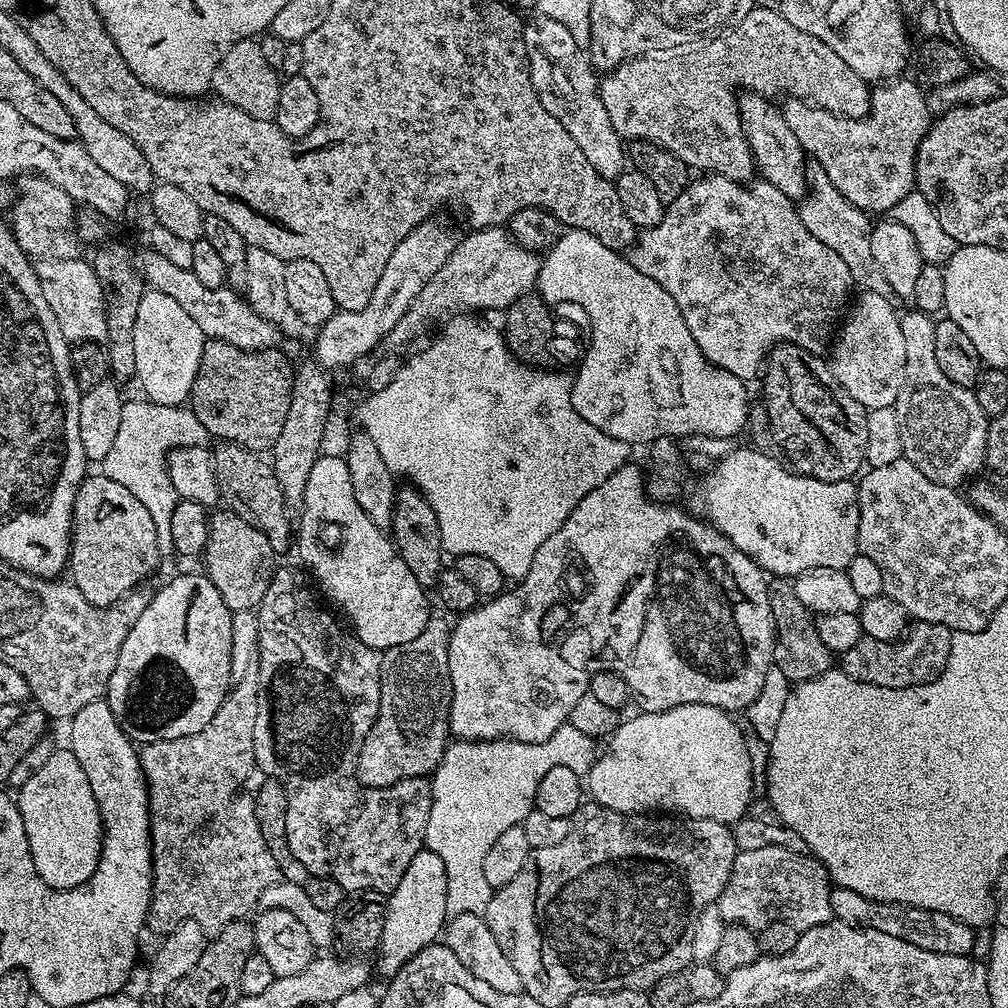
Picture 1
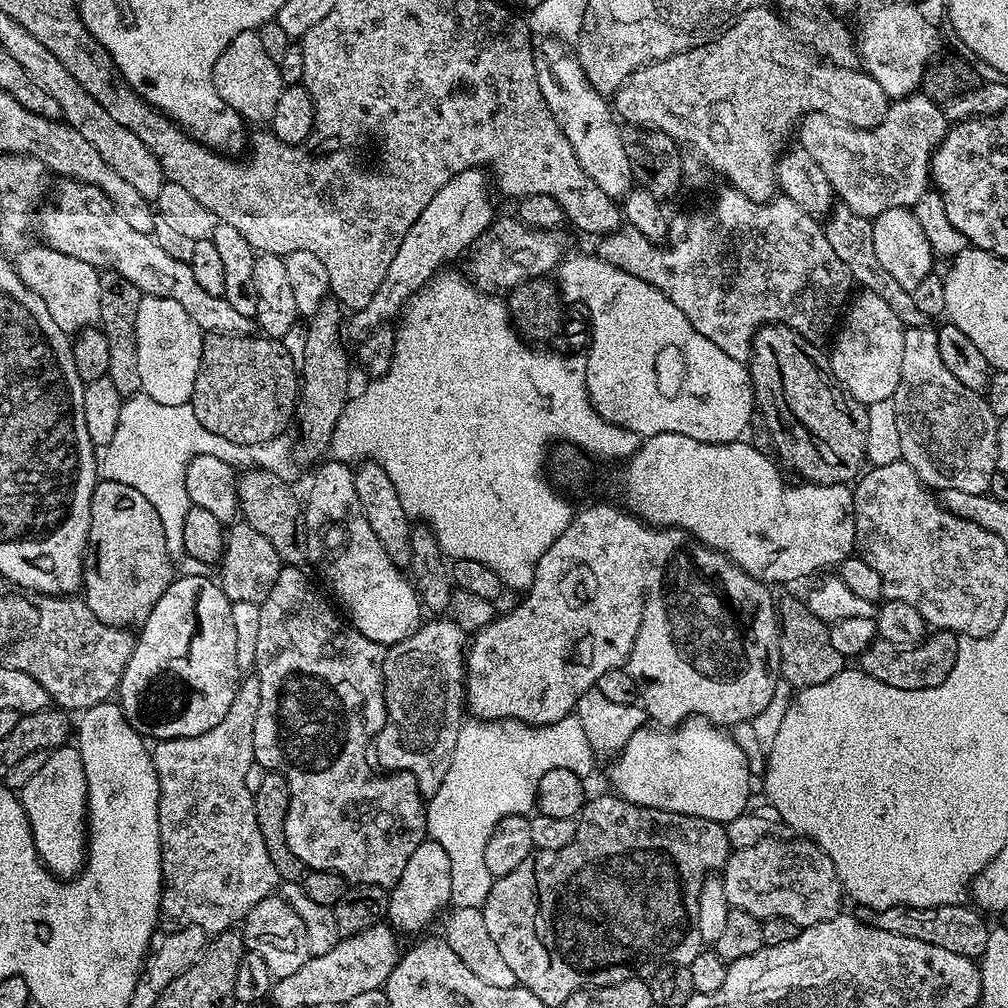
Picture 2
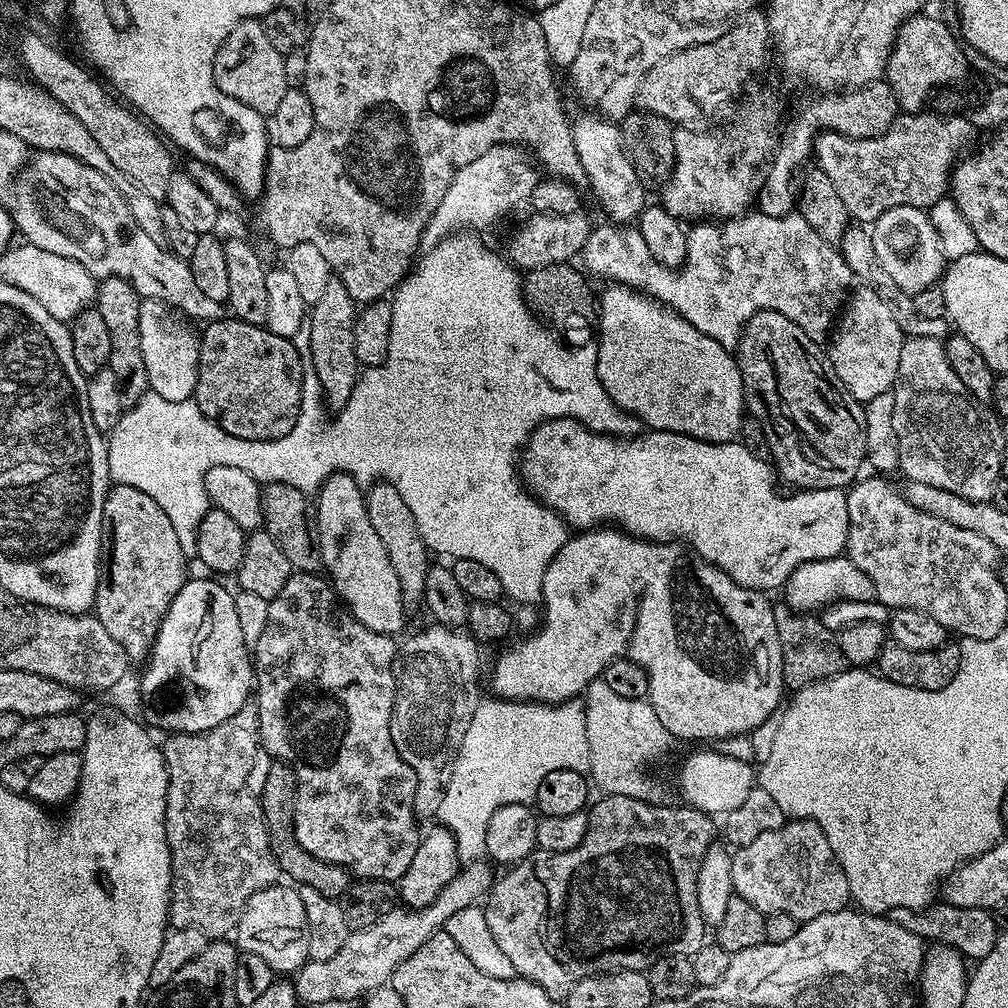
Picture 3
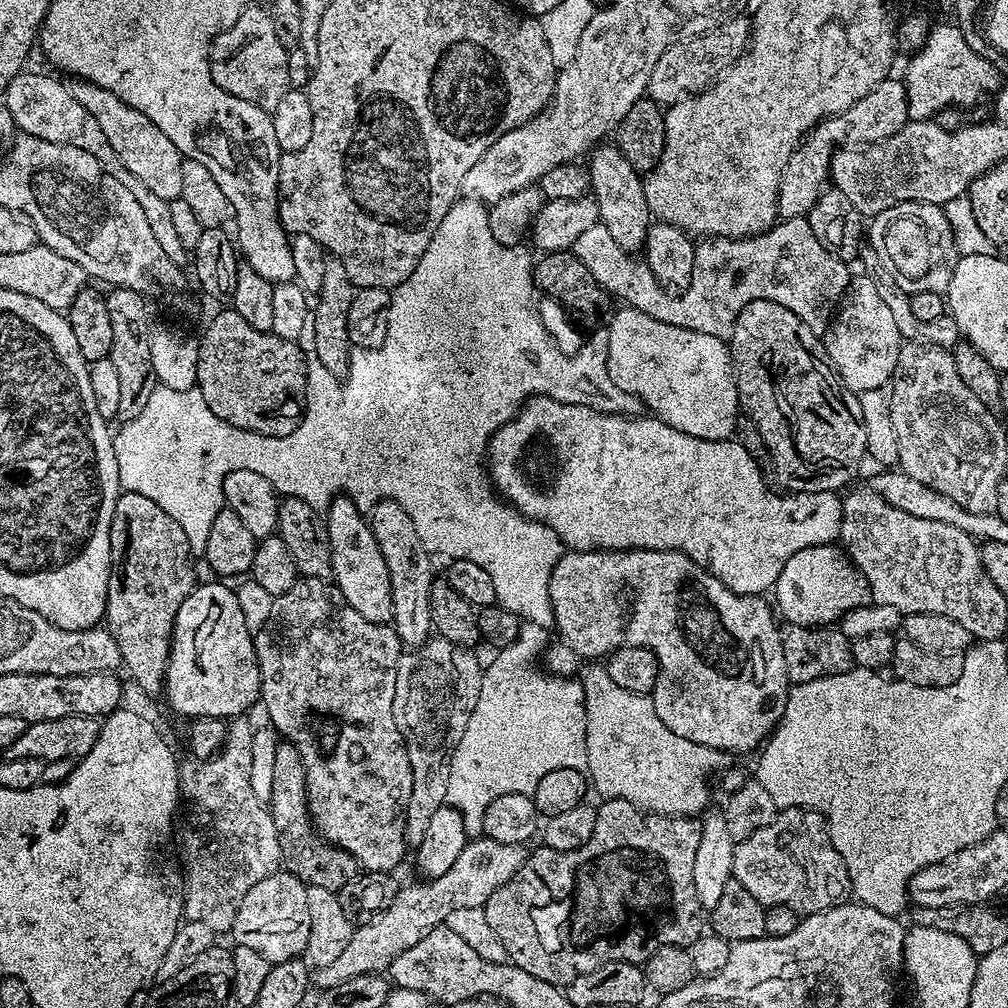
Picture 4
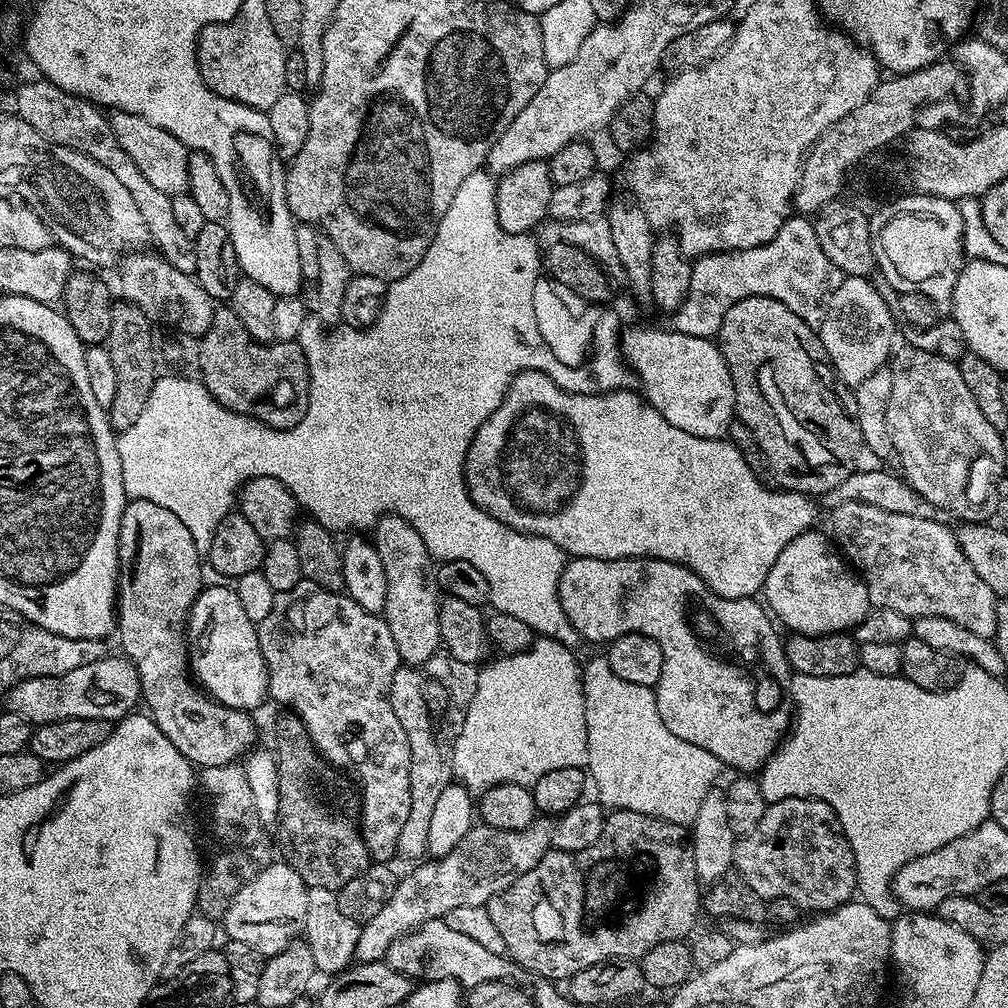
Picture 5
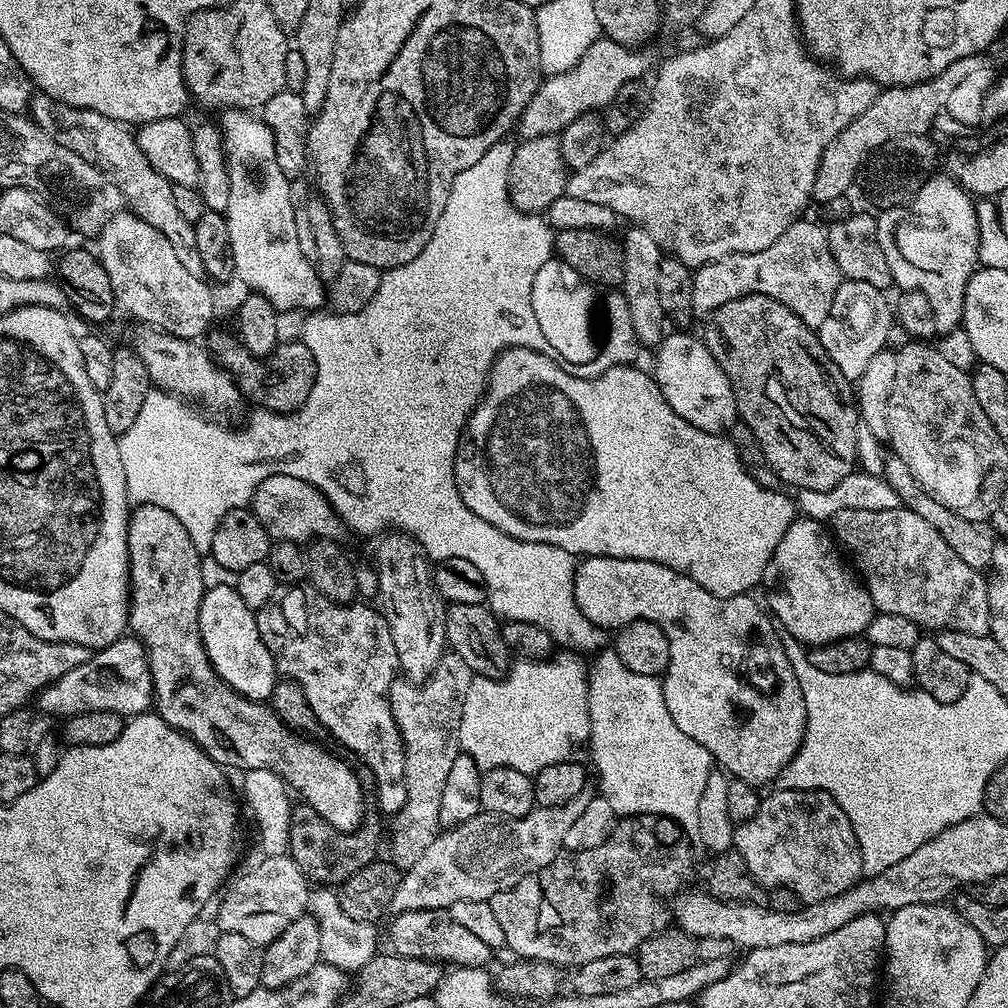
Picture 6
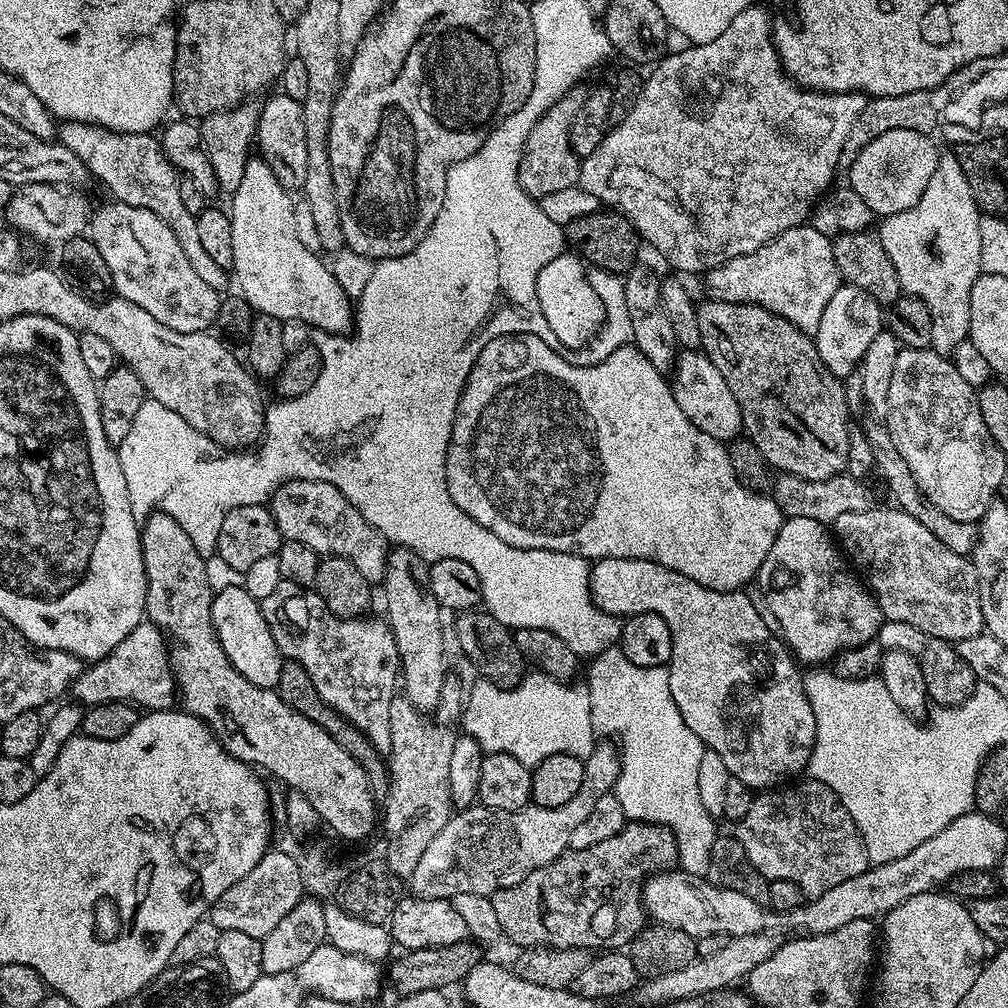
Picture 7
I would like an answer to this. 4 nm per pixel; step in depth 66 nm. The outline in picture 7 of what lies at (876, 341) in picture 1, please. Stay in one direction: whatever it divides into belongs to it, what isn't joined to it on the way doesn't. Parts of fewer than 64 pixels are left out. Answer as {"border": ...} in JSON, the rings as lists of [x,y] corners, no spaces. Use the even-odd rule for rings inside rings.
{"border":[[[841,283],[838,290],[834,290],[834,298],[826,305],[822,314],[822,322],[818,322],[818,330],[814,337],[816,349],[830,374],[841,378],[848,378],[848,375],[857,371],[862,357],[874,342],[874,338],[882,331],[886,316],[882,311],[882,305],[866,290],[858,290],[858,286]]]}

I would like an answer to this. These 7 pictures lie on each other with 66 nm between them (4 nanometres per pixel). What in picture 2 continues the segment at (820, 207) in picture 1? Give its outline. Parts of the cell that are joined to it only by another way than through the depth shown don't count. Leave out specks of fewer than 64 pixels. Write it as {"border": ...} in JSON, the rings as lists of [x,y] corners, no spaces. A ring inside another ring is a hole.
{"border":[[[843,206],[833,207],[830,215],[822,224],[826,238],[830,246],[834,246],[834,254],[842,258],[846,270],[852,275],[853,281],[861,289],[878,294],[878,298],[883,298],[890,305],[890,310],[898,314],[898,318],[909,328],[929,327],[930,318],[918,310],[912,301],[912,293],[902,290],[886,270],[882,270],[882,262],[878,262],[878,254],[874,254],[874,238],[872,237],[872,220],[867,216],[854,214],[849,208]]]}

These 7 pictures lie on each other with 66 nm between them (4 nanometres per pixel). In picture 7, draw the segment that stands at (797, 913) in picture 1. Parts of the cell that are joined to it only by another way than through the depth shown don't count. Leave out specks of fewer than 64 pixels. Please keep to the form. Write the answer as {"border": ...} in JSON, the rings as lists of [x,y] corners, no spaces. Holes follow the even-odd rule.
{"border":[[[811,778],[805,781],[805,784],[792,782],[787,786],[777,786],[753,795],[750,811],[746,818],[735,825],[734,835],[742,842],[742,850],[746,850],[746,858],[750,858],[754,870],[761,872],[769,882],[794,882],[805,897],[815,898],[826,894],[826,890],[834,890],[834,886],[839,886],[841,882],[858,878],[858,874],[862,874],[870,865],[862,834],[858,826],[854,826],[854,818],[850,818],[846,806],[842,806],[834,790]]]}

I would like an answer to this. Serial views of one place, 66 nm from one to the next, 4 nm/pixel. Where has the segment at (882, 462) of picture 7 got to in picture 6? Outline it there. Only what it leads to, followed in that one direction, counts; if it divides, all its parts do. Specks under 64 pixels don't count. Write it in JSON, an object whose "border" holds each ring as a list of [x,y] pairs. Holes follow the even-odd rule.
{"border":[[[888,454],[885,458],[882,475],[884,480],[890,482],[890,486],[897,491],[901,505],[918,514],[918,518],[926,518],[926,522],[930,522],[930,526],[934,526],[934,530],[942,534],[946,546],[950,546],[950,550],[954,550],[954,554],[958,554],[958,558],[962,558],[966,566],[984,570],[991,565],[992,552],[998,543],[998,537],[995,530],[991,528],[993,526],[991,523],[962,518],[962,514],[954,514],[954,510],[946,510],[942,502],[934,502],[934,498],[930,498],[930,494],[922,490],[914,474],[910,474],[910,466],[906,466],[906,462],[902,462],[902,458],[898,458],[895,454]]]}

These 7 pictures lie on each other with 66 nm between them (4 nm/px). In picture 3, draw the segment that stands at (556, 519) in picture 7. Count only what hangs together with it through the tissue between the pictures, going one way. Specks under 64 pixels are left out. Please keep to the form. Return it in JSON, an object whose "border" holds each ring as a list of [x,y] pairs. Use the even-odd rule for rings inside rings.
{"border":[[[539,424],[532,431],[527,444],[524,445],[518,461],[520,479],[524,487],[545,504],[552,512],[556,512],[564,519],[564,523],[572,530],[587,530],[597,526],[615,526],[622,532],[629,532],[639,540],[656,540],[659,544],[679,542],[687,546],[695,555],[701,556],[706,562],[716,565],[734,582],[747,588],[769,590],[768,588],[783,589],[790,574],[798,566],[811,560],[825,560],[841,555],[848,546],[848,511],[846,502],[848,494],[842,488],[813,488],[811,490],[793,491],[793,496],[779,496],[772,489],[774,472],[765,461],[754,458],[750,450],[746,450],[739,442],[726,444],[711,444],[705,440],[695,440],[693,436],[683,436],[677,432],[658,432],[644,430],[631,438],[617,437],[615,439],[600,439],[600,436],[588,436],[588,432],[580,432],[576,424]]]}

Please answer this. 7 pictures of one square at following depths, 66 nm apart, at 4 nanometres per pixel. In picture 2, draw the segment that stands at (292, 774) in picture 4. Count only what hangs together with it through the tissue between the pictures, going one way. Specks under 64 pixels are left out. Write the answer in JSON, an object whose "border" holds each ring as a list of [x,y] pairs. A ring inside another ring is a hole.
{"border":[[[281,772],[263,773],[260,785],[254,788],[254,814],[258,818],[258,830],[262,830],[262,842],[266,842],[266,850],[270,850],[270,862],[278,870],[285,881],[300,884],[306,894],[315,902],[334,906],[344,897],[346,882],[333,872],[313,872],[290,850],[286,842],[286,814],[288,813],[288,783]]]}

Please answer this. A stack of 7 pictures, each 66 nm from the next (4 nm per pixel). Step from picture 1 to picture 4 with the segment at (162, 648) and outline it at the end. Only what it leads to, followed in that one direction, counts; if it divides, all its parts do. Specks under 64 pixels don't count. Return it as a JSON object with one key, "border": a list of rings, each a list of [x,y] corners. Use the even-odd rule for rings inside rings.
{"border":[[[213,582],[210,584],[197,583],[192,592],[182,602],[182,606],[178,606],[178,614],[174,618],[174,626],[172,627],[172,646],[168,649],[168,668],[164,672],[163,695],[168,695],[168,704],[180,716],[188,716],[187,718],[199,718],[201,716],[209,716],[215,720],[227,721],[229,718],[240,718],[245,715],[244,712],[252,703],[260,700],[260,667],[258,666],[258,658],[256,657],[256,642],[254,633],[246,628],[245,617],[242,609],[238,606],[238,598],[235,591],[231,587],[229,589],[224,582]]]}

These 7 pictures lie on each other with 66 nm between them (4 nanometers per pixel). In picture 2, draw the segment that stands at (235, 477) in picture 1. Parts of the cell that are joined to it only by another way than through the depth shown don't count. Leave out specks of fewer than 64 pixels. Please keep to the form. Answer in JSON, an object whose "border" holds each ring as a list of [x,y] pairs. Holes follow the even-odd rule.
{"border":[[[254,468],[245,471],[239,477],[240,512],[243,519],[251,524],[280,556],[288,566],[300,566],[308,560],[306,533],[302,527],[302,500],[292,493],[284,476],[266,471],[265,468]]]}

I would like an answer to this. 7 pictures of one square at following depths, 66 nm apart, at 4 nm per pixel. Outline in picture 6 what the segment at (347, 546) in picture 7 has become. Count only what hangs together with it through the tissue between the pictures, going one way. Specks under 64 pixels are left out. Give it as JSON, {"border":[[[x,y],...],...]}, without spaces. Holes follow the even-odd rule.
{"border":[[[268,475],[252,493],[252,512],[273,541],[305,543],[313,539],[335,539],[342,521],[316,487],[290,475]]]}

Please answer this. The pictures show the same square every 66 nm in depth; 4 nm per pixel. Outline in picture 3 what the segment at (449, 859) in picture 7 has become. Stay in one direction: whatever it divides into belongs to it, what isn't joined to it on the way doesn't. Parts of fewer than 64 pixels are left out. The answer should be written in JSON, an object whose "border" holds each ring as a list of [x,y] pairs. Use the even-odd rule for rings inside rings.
{"border":[[[468,862],[456,877],[425,908],[393,906],[381,914],[378,922],[365,928],[349,931],[342,948],[326,961],[308,963],[295,973],[296,998],[301,1005],[323,1006],[331,1000],[353,1000],[363,997],[375,988],[387,985],[394,970],[422,946],[437,930],[443,929],[450,914],[473,907],[494,883],[494,875],[484,862]]]}

